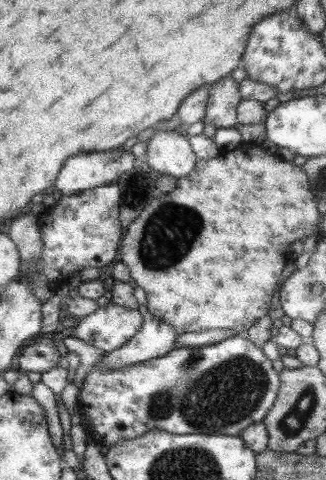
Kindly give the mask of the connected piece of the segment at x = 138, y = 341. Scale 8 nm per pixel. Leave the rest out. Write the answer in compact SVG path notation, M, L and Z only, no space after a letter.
M145 306L138 311L143 317L141 329L123 346L116 350L103 353L93 369L120 369L127 365L135 365L156 357L163 357L175 348L175 337L178 333L169 324L161 322L157 316L149 314Z

